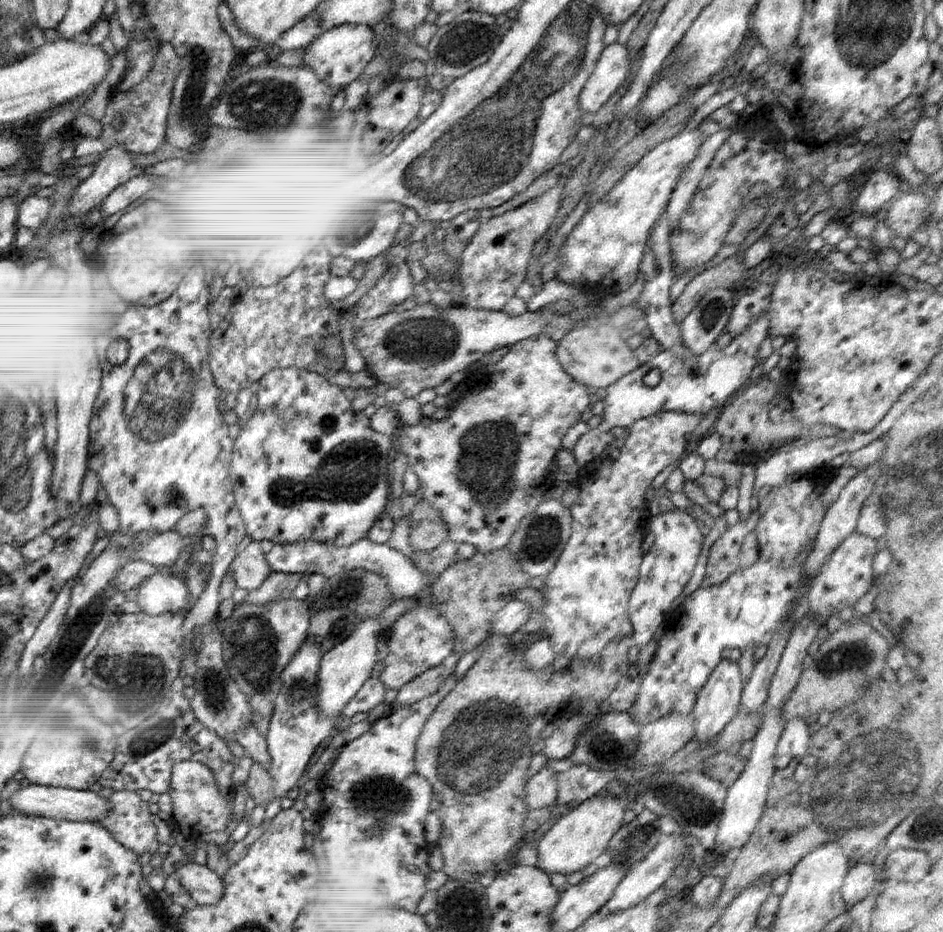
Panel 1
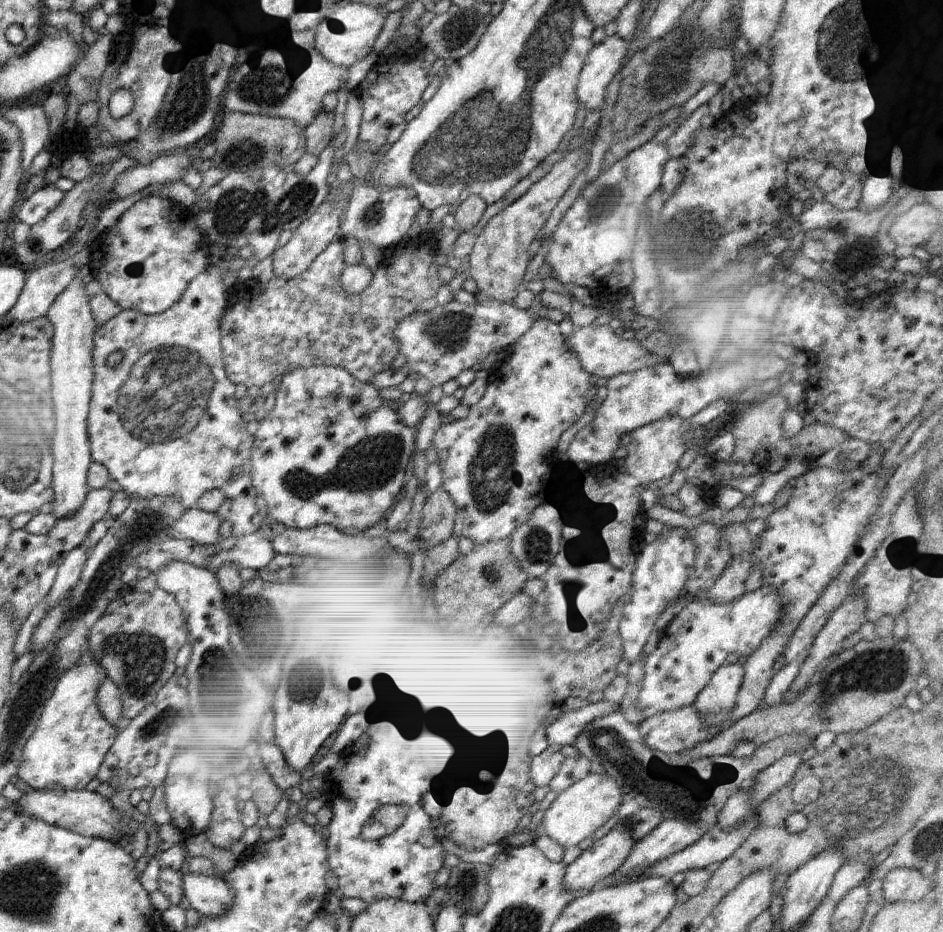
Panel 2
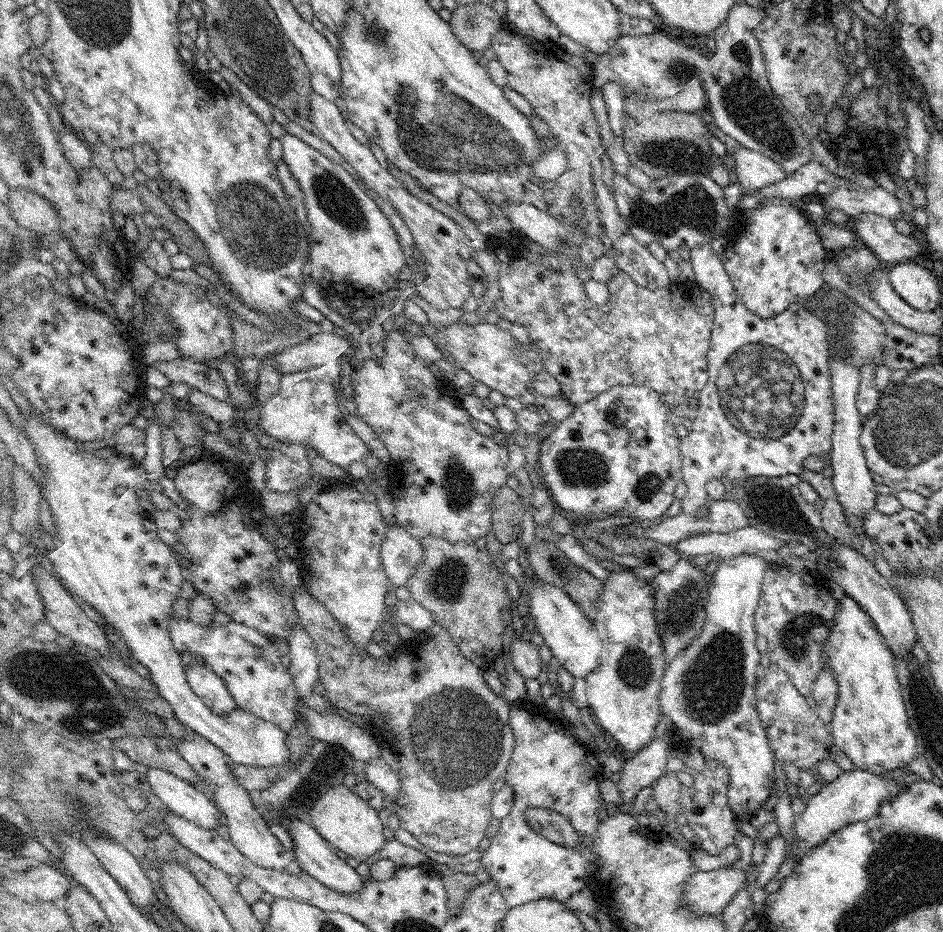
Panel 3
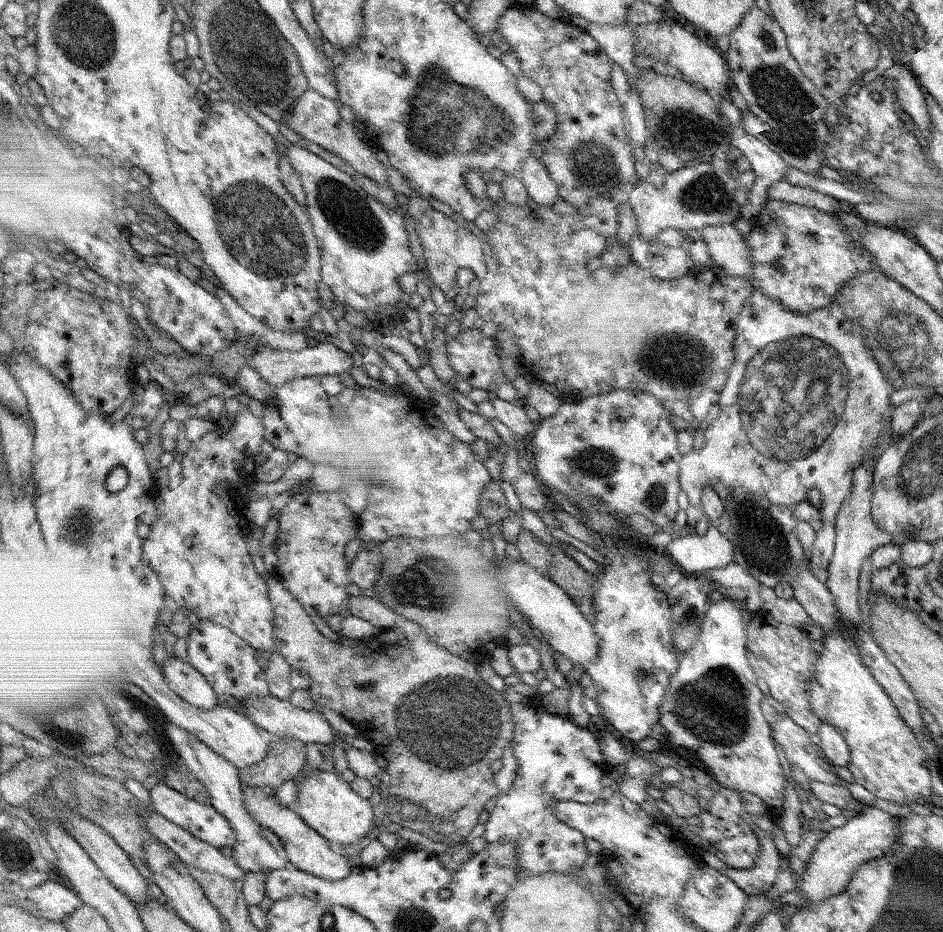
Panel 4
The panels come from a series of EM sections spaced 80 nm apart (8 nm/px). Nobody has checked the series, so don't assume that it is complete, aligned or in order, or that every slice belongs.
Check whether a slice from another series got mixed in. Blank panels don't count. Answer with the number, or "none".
none

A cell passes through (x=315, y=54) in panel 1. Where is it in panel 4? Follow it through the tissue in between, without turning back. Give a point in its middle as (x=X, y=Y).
(x=598, y=0)

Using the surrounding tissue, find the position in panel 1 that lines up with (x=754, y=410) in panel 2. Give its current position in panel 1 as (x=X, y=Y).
(x=743, y=402)

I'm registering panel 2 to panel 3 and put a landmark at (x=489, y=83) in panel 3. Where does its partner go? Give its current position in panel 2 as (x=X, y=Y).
(x=443, y=91)

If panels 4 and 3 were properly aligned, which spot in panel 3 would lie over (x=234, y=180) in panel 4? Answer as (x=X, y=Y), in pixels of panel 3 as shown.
(x=234, y=171)

